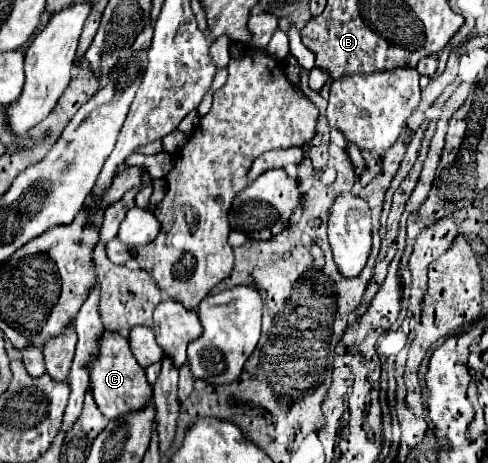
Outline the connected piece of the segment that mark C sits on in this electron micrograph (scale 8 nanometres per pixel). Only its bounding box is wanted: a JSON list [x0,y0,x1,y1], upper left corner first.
[87,329,153,419]

